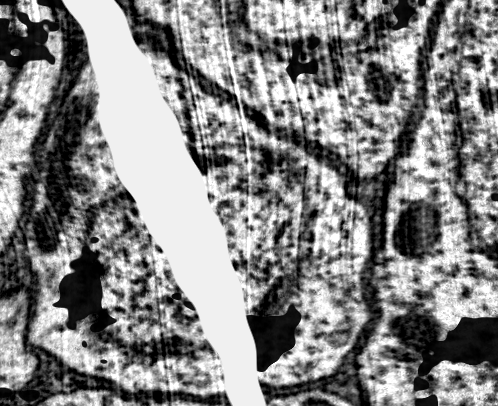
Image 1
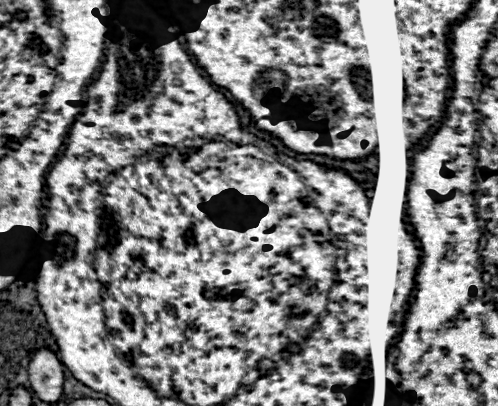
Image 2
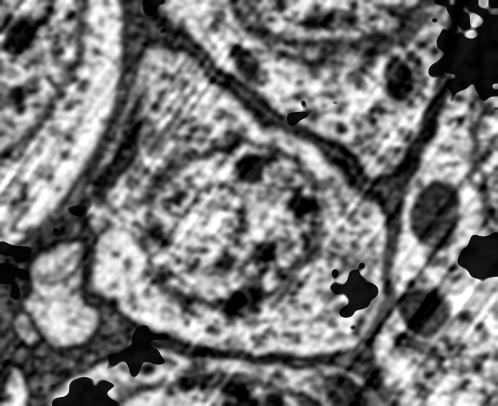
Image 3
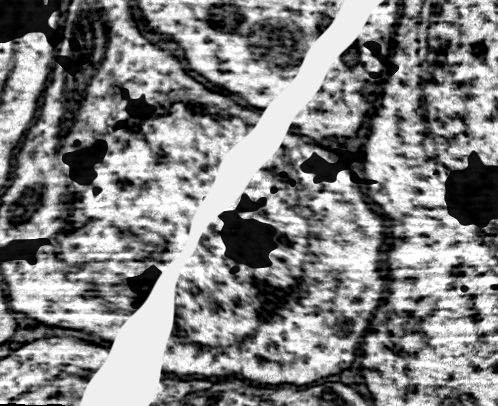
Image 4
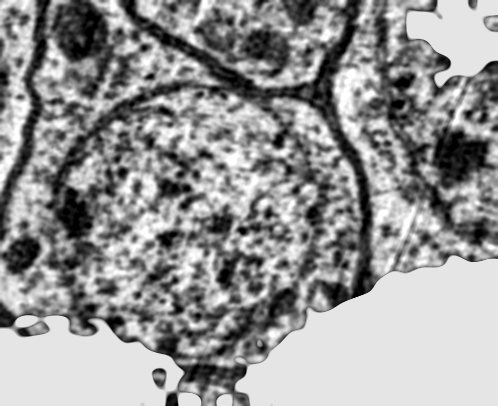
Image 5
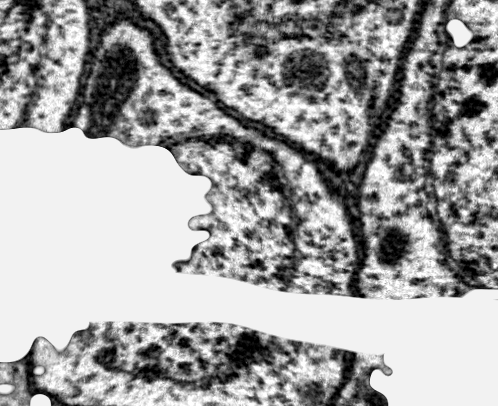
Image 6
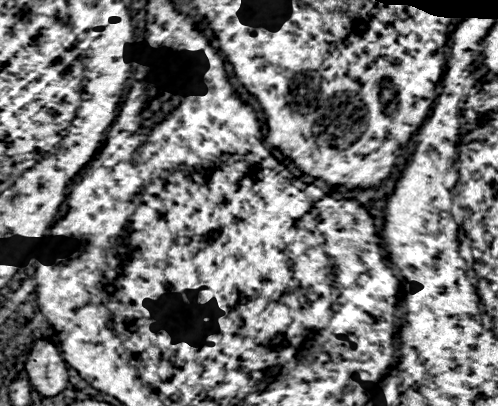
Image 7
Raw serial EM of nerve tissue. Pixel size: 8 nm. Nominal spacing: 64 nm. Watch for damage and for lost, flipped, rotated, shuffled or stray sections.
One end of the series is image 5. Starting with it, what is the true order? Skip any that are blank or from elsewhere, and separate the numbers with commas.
5, 2, 7, 4, 6, 1, 3

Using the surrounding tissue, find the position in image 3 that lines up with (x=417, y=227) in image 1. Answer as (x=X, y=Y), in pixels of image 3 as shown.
(x=434, y=211)

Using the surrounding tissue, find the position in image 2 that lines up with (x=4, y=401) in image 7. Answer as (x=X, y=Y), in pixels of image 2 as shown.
(x=4, y=403)

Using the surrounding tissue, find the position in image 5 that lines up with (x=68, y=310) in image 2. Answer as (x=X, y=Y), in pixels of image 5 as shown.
(x=37, y=298)

